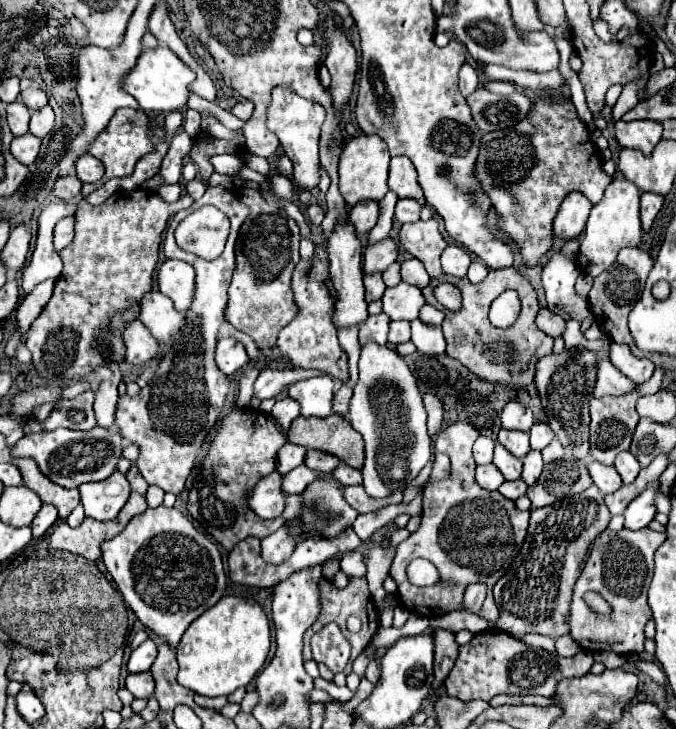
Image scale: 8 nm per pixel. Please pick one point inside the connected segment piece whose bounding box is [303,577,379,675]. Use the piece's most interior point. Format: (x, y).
(336, 604)

